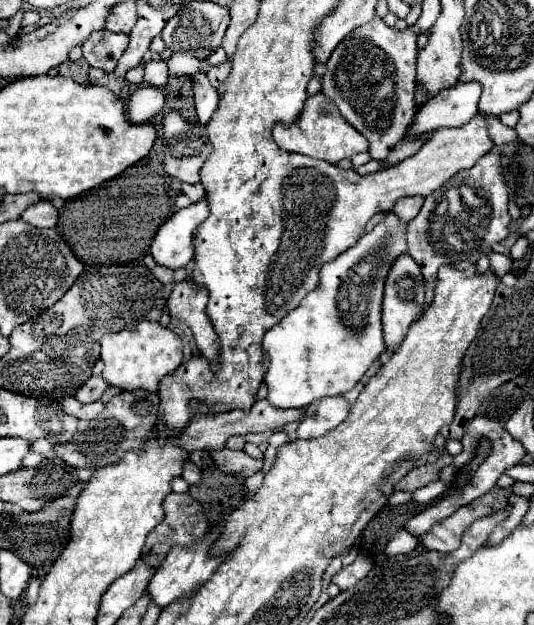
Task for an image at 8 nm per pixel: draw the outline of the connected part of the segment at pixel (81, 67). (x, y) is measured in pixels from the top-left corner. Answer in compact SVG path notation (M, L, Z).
M79 59L79 61L65 61L59 67L51 69L49 75L61 75L61 77L71 77L81 85L89 85L89 69L91 65L87 65L87 61Z

